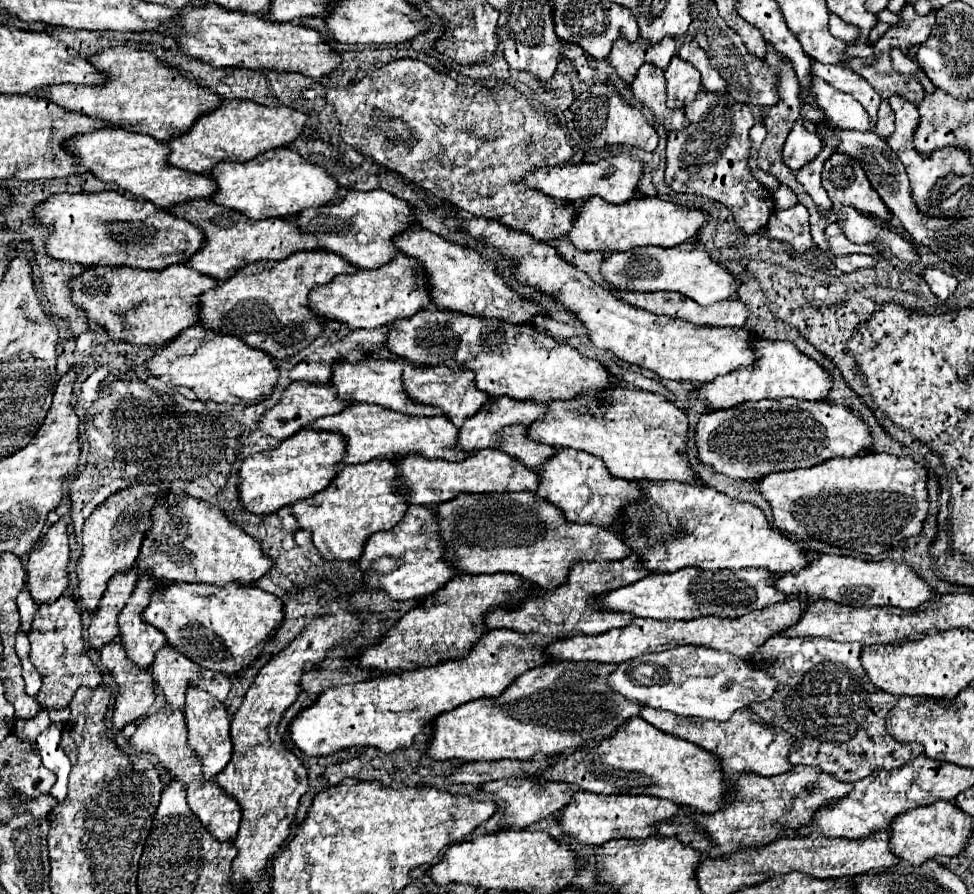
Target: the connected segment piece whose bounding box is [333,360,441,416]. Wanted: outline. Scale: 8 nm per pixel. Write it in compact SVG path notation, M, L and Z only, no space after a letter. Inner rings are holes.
M361 360L355 364L349 362L337 362L333 366L333 386L337 388L337 396L341 400L349 402L365 402L365 404L379 404L383 408L401 412L401 414L411 414L411 416L435 416L441 414L441 408L429 406L429 404L417 404L409 400L403 384L401 384L401 372L403 364L401 362L385 362L385 360Z

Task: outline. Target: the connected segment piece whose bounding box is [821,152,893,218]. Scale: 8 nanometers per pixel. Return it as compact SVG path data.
M835 152L823 168L823 188L835 204L851 206L855 210L875 214L879 218L893 218L879 194L869 184L861 164L851 156Z

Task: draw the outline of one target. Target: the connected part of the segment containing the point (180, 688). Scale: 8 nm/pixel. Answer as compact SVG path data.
M163 646L153 664L151 664L151 674L155 678L155 684L157 688L165 694L165 700L167 700L167 706L169 708L185 708L185 690L189 686L197 686L197 688L203 688L207 690L209 694L213 694L217 700L225 700L227 694L229 694L229 676L225 674L219 674L219 672L211 672L207 668L201 668L199 664L193 664L193 660L189 660L187 656L181 656L181 652L177 652L175 648L169 648L169 646Z

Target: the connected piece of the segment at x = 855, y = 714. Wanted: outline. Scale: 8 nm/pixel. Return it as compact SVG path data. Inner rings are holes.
M773 636L767 640L759 652L751 658L751 664L769 672L779 680L779 690L773 698L765 702L755 702L749 708L761 716L761 720L775 728L785 728L793 734L801 746L793 750L789 760L793 764L805 764L813 768L821 768L823 772L833 774L841 782L857 782L865 776L871 776L877 770L893 770L905 766L909 760L923 752L921 744L903 744L889 736L885 728L887 712L895 708L897 696L881 692L873 688L869 676L861 668L861 644L843 644L827 638L789 638L789 636Z

